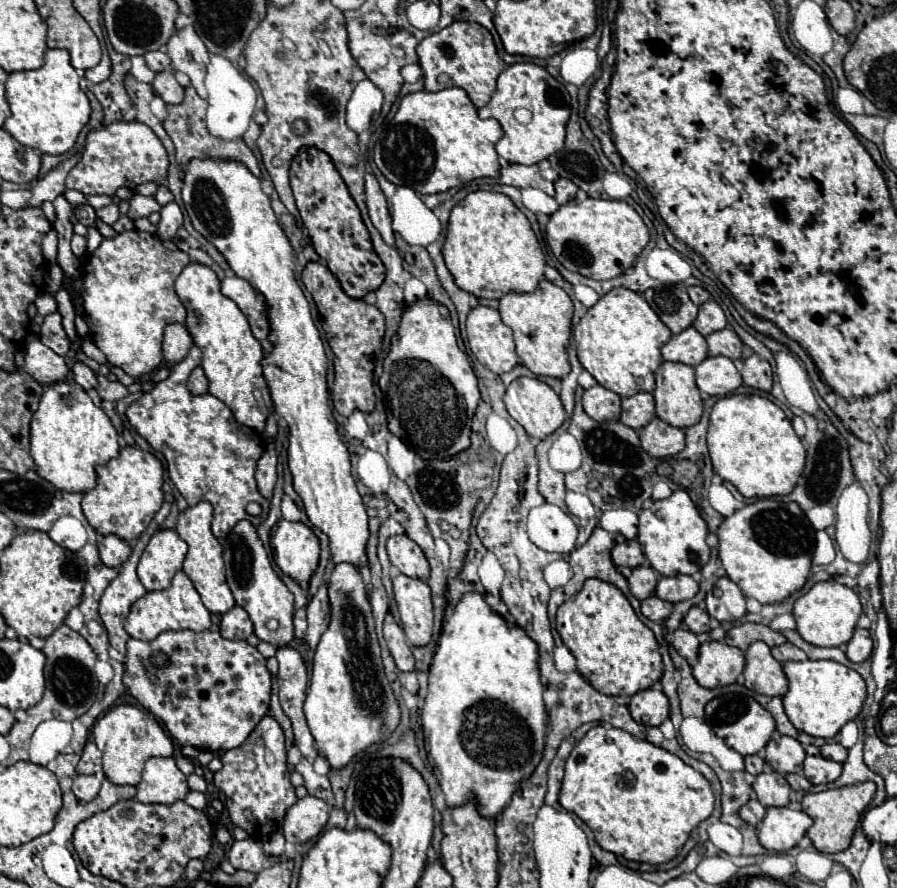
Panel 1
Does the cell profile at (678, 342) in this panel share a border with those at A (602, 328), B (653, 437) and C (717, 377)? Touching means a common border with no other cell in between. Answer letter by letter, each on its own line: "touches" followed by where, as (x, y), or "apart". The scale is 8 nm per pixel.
A: touches (662, 346)
B: apart
C: touches (701, 361)

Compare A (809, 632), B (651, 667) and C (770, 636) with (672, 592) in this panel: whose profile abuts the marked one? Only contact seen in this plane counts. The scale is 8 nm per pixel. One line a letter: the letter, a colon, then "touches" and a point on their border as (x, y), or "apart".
A: apart
B: apart
C: apart

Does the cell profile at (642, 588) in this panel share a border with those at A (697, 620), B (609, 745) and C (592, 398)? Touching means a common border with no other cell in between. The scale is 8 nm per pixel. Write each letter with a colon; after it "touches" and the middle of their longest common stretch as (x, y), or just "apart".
A: apart
B: apart
C: apart

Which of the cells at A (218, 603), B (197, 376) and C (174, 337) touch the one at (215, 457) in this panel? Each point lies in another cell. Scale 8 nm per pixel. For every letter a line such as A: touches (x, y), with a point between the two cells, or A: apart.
A: touches (212, 516)
B: touches (187, 383)
C: touches (184, 356)

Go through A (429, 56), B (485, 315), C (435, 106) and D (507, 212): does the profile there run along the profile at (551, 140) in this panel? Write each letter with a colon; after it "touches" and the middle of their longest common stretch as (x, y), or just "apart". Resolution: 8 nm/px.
A: touches (495, 88)
B: apart
C: touches (501, 128)
D: apart

